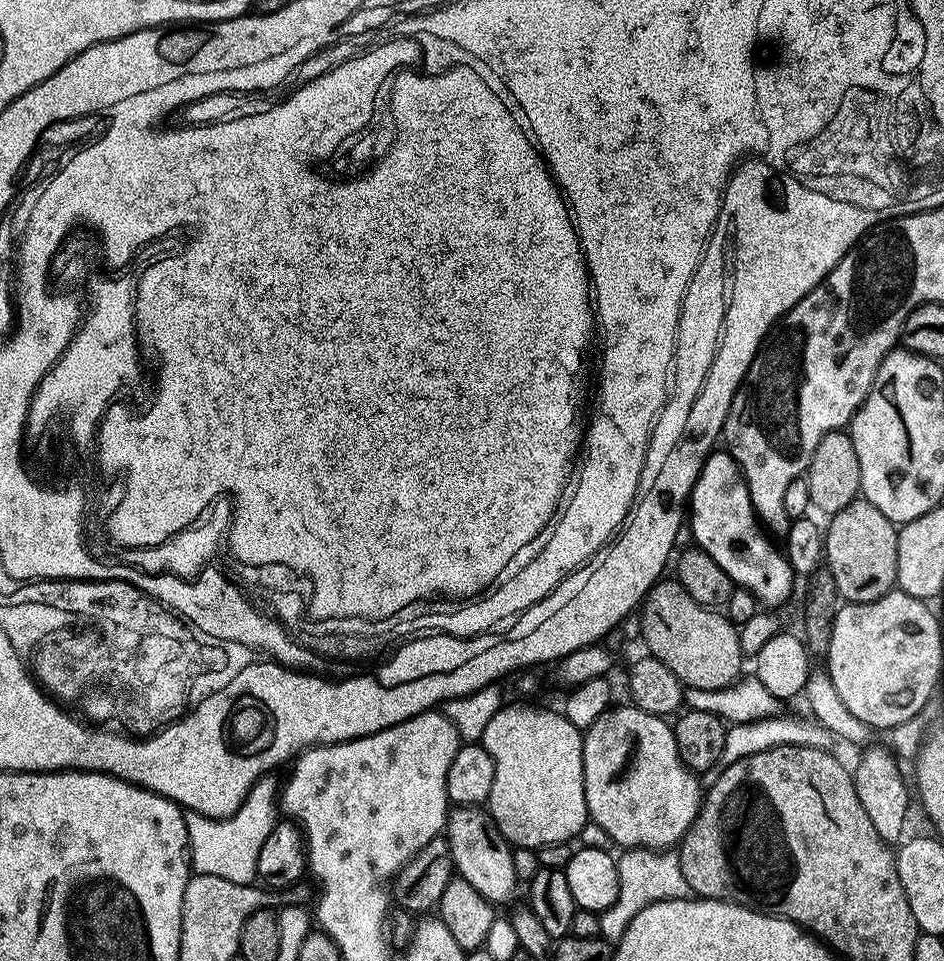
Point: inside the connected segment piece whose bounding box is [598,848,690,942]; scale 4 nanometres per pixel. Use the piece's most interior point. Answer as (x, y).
(646, 876)

